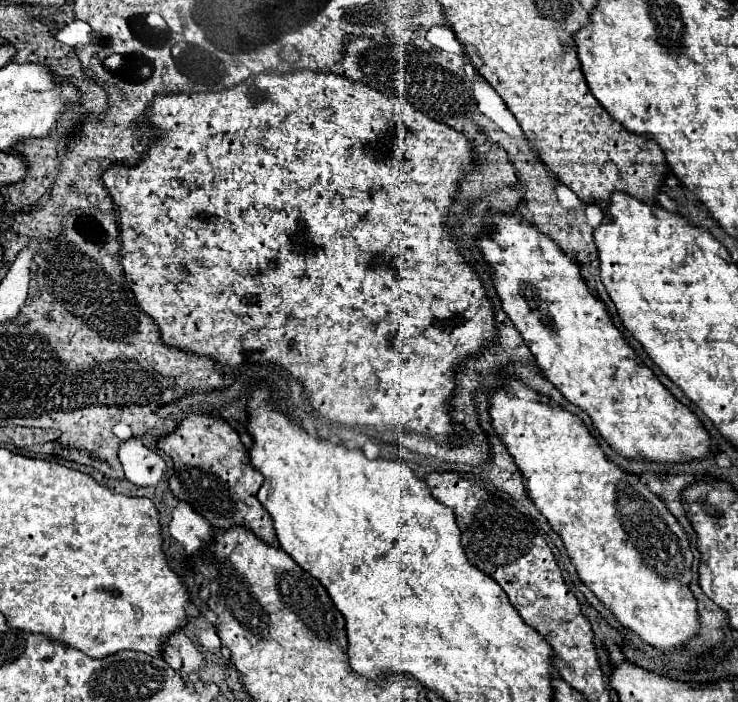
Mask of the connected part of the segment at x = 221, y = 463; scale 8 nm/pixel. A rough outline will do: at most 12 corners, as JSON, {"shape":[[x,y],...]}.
{"shape":[[225,419],[157,439],[173,495],[213,529],[275,543],[263,477]]}

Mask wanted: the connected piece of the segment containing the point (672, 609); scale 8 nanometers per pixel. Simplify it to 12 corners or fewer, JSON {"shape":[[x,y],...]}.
{"shape":[[509,377],[495,433],[581,581],[669,653],[689,539],[581,417]]}

